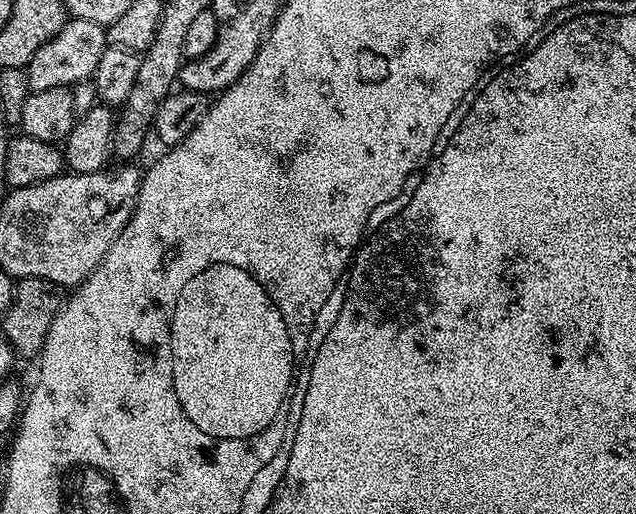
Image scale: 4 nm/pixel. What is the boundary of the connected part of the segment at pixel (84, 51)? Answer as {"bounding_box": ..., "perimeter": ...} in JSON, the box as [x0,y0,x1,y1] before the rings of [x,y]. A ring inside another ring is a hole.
{"bounding_box":[27,18,109,92],"perimeter":[[[69,18],[68,23],[54,35],[27,65],[29,92],[58,87],[75,88],[75,83],[91,80],[98,69],[98,61],[109,45],[105,27],[94,21]]]}

